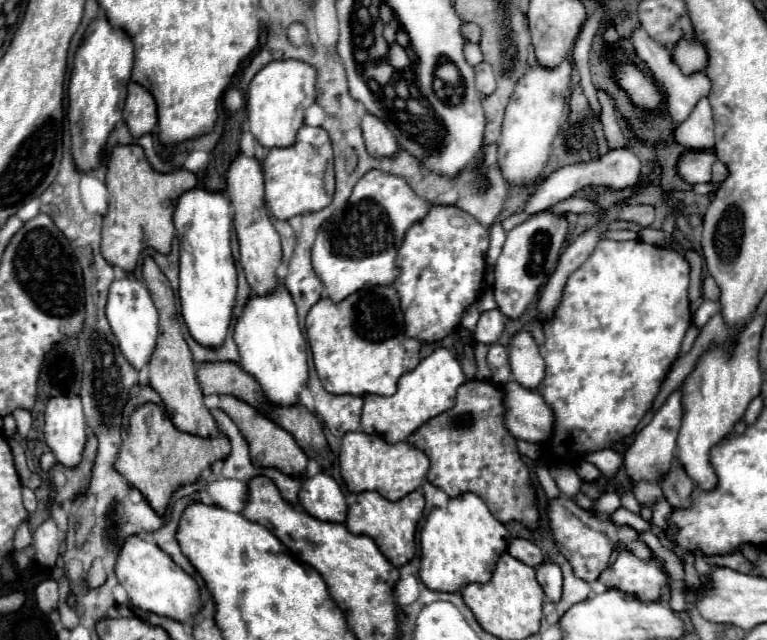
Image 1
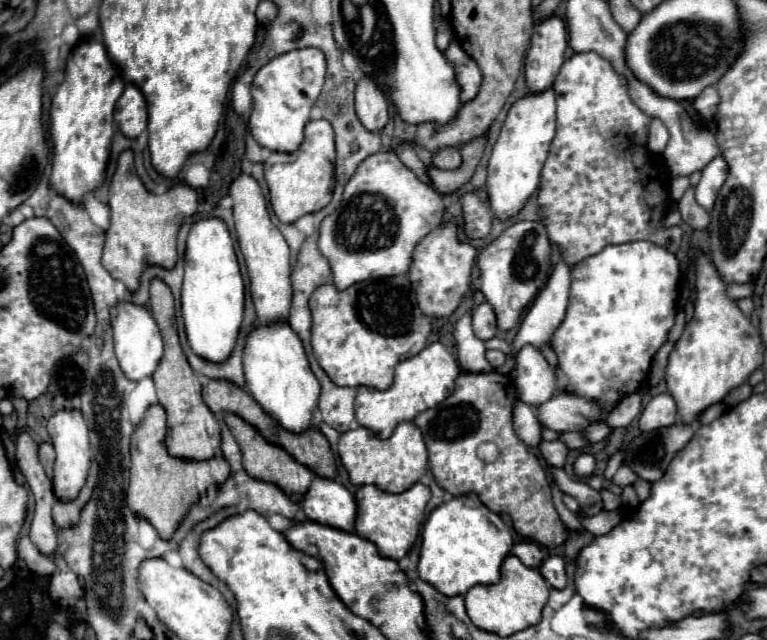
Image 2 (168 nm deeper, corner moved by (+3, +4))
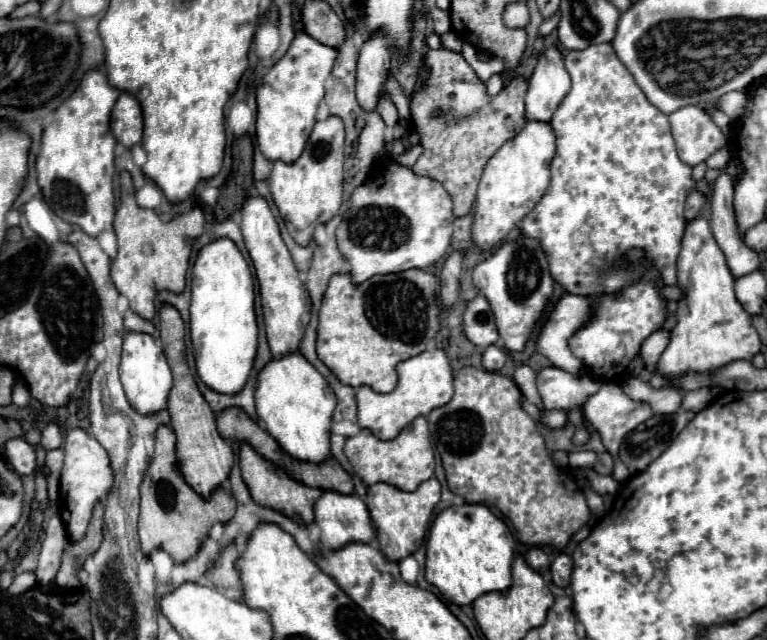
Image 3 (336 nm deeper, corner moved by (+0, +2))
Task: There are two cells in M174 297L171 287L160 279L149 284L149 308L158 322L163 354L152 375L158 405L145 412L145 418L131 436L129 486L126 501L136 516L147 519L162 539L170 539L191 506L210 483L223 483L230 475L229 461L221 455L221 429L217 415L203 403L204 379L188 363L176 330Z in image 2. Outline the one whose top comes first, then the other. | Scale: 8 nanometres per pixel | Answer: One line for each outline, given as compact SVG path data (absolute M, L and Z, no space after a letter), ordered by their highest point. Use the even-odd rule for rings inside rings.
M151 279L149 284L149 308L158 322L163 340L163 354L152 375L156 383L158 403L166 412L168 431L165 443L170 455L186 459L203 460L221 455L221 429L217 415L203 403L204 379L195 373L188 363L176 330L174 297L171 287L160 279Z
M153 404L145 412L145 418L131 436L129 486L126 501L136 516L147 519L162 539L170 539L191 506L210 483L223 483L230 475L229 461L222 455L210 459L192 460L185 456L173 456L167 449L167 416L159 404Z

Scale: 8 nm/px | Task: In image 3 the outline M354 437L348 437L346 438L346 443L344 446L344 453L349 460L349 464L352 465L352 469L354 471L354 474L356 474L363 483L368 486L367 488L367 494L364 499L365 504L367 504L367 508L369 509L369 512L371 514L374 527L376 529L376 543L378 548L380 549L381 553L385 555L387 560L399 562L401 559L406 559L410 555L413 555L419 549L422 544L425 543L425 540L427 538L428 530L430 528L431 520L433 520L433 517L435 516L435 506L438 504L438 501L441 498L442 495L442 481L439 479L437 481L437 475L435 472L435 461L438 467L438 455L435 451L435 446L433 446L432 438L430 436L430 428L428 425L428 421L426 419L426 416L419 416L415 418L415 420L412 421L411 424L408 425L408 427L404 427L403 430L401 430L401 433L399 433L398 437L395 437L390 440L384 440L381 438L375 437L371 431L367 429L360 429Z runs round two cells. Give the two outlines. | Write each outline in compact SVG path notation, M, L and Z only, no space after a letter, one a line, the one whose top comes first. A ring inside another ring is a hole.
M419 416L408 427L404 427L398 437L384 440L375 437L371 431L360 429L354 437L346 438L344 453L356 474L366 486L374 483L390 483L402 491L415 491L423 481L436 475L438 455L430 436L426 416Z
M437 475L423 481L415 491L402 491L390 483L374 483L364 499L376 529L376 543L387 560L399 562L413 555L425 543L435 506L442 495L442 481Z

